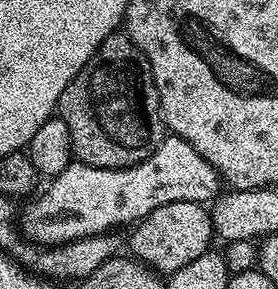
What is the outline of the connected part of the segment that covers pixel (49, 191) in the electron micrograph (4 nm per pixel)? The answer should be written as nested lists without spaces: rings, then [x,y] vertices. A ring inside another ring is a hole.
[[[173,134],[165,137],[158,149],[140,163],[122,169],[98,169],[73,161],[49,183],[52,184],[44,192],[41,190],[25,209],[24,231],[22,227],[25,240],[48,249],[61,243],[106,235],[120,229],[116,227],[135,225],[154,213],[154,209],[174,201],[207,204],[222,191],[222,180],[214,165],[203,159],[194,145]]]

